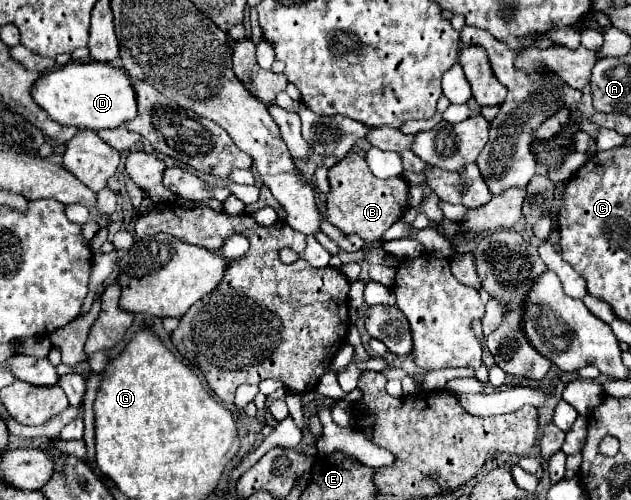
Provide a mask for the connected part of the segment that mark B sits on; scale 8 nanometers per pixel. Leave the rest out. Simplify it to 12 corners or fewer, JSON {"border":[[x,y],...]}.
{"border":[[349,152],[329,168],[327,220],[379,242],[409,210],[403,176]]}

